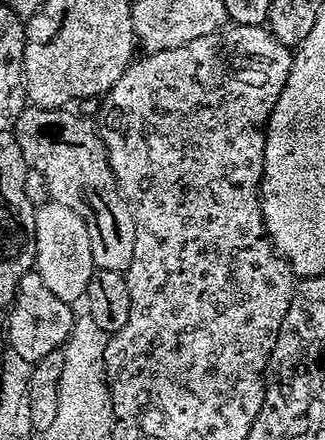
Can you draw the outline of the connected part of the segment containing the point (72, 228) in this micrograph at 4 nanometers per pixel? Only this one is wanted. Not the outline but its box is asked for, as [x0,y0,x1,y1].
[34,207,94,303]

